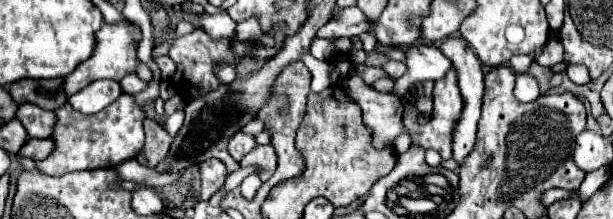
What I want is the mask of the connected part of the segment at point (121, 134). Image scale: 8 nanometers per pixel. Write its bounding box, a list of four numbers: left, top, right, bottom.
[36,95,144,175]

